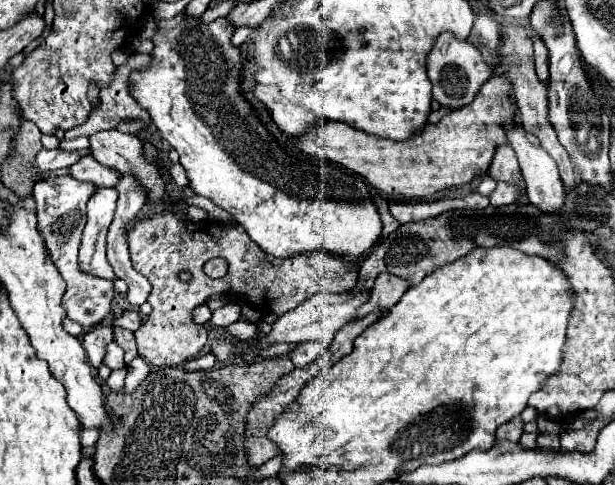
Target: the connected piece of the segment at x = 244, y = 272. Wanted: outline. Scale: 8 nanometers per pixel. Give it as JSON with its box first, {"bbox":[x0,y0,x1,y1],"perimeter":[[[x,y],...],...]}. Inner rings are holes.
{"bbox":[127,211,357,367],"perimeter":[[[163,211],[135,225],[127,233],[127,239],[135,271],[145,275],[153,285],[149,293],[153,311],[135,331],[137,349],[143,359],[157,367],[181,365],[201,351],[208,340],[208,333],[204,326],[193,321],[193,309],[215,293],[233,293],[259,309],[283,315],[315,293],[343,293],[357,285],[357,265],[345,263],[325,251],[295,255],[293,259],[273,259],[271,255],[265,255],[249,235],[245,235],[241,225],[223,227],[213,221],[183,223],[177,221],[171,211]],[[215,257],[225,259],[229,265],[227,275],[221,279],[211,279],[203,271],[203,265]],[[179,271],[189,271],[191,279],[187,283],[181,281]]]}

